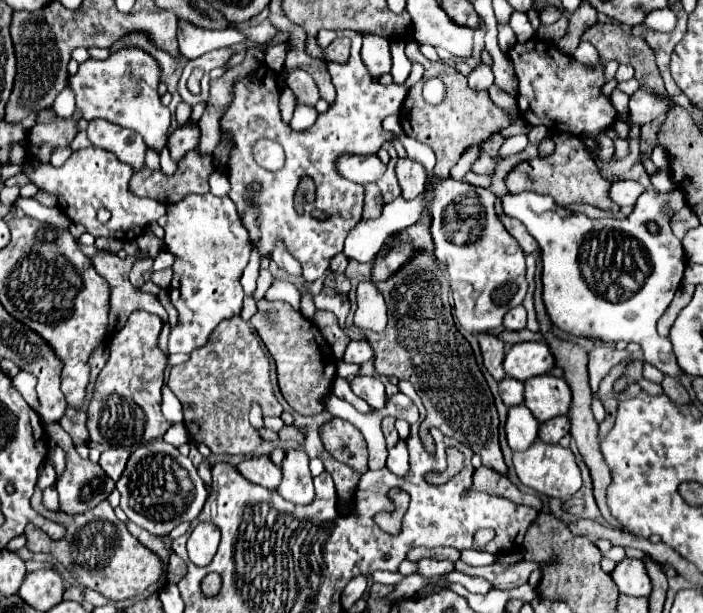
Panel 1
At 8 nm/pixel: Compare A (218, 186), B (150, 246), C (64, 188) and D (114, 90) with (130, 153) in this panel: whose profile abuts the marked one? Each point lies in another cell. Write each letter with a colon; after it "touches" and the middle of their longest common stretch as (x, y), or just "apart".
A: apart
B: apart
C: touches (114, 155)
D: touches (123, 127)

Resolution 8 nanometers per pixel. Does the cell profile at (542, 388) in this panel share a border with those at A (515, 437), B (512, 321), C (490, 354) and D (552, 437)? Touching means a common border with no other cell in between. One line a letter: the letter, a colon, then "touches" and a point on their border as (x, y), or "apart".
A: touches (531, 412)
B: apart
C: apart
D: touches (553, 417)

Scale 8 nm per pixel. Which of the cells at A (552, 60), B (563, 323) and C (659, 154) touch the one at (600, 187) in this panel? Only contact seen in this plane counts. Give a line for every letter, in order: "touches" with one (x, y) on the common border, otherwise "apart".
A: touches (568, 133)
B: touches (539, 193)
C: apart

